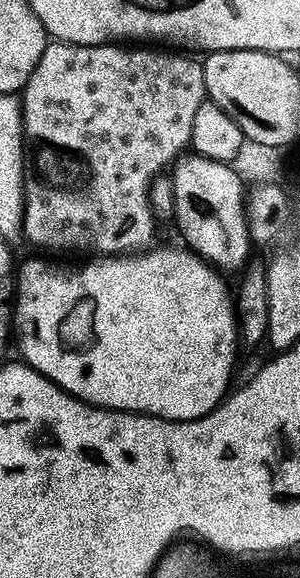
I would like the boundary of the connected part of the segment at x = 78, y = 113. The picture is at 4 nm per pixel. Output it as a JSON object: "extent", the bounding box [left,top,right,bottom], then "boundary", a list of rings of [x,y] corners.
{"extent":[20,40,206,256],"boundary":[[[58,40],[47,42],[44,53],[41,54],[40,61],[37,62],[36,69],[29,75],[29,81],[26,82],[22,90],[20,102],[22,104],[22,125],[23,125],[23,170],[24,175],[24,206],[22,208],[22,230],[21,234],[26,235],[30,243],[35,243],[38,247],[47,247],[50,251],[98,251],[99,256],[117,256],[119,253],[129,252],[131,249],[138,249],[145,237],[146,231],[154,227],[154,219],[150,216],[150,182],[161,173],[162,169],[167,170],[187,148],[192,140],[192,129],[196,111],[202,102],[206,99],[205,77],[203,75],[202,63],[176,55],[168,55],[150,49],[124,49],[122,45],[98,44],[96,46],[81,46],[79,43],[66,43]]]}

